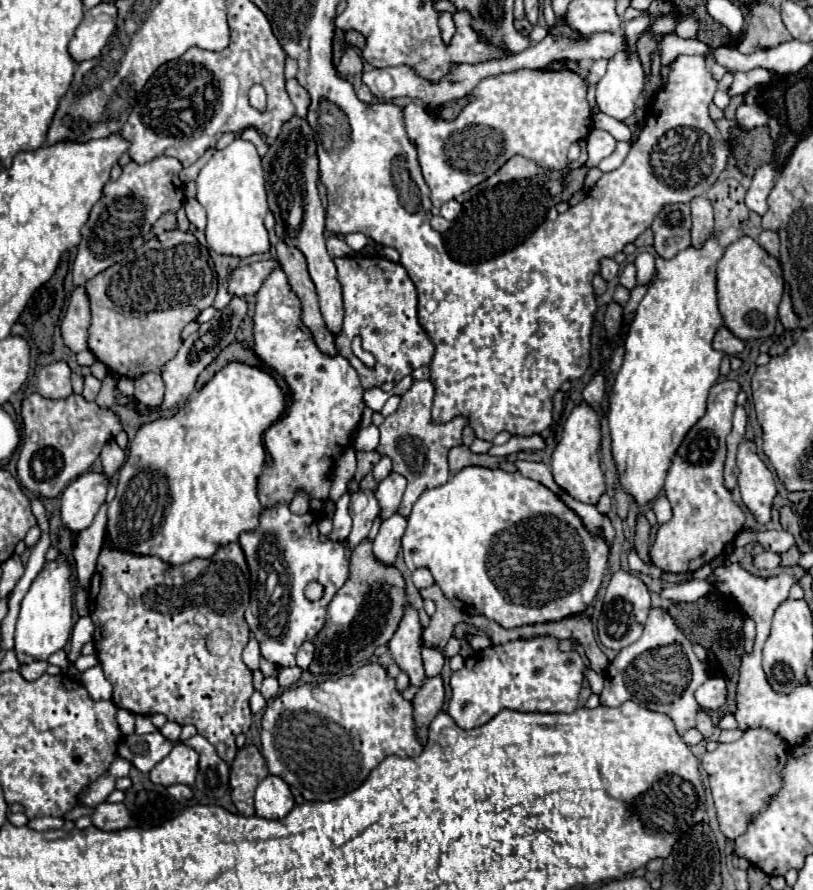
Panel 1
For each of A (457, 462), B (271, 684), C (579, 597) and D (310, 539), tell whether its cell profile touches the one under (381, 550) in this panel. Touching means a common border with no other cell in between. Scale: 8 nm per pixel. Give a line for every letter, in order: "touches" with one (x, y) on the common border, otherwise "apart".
A: apart
B: apart
C: touches (403, 533)
D: apart

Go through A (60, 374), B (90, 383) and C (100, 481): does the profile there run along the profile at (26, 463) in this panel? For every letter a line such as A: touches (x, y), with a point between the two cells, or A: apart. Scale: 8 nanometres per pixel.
A: touches (52, 399)
B: touches (87, 398)
C: touches (70, 481)

